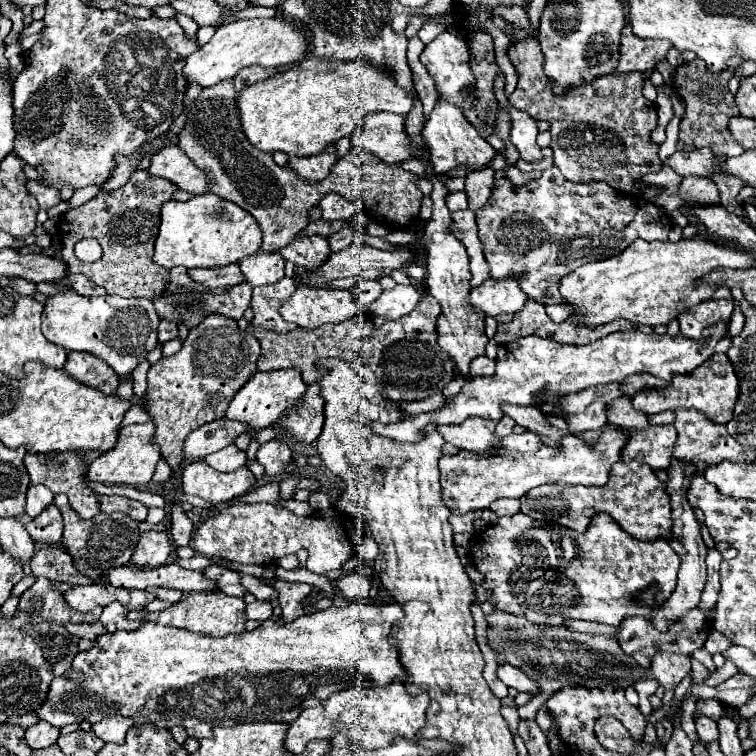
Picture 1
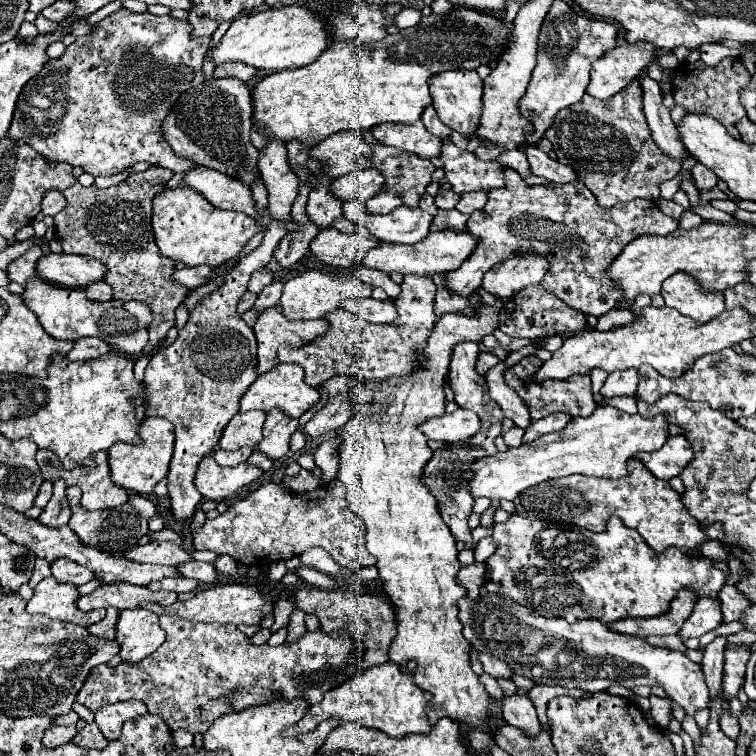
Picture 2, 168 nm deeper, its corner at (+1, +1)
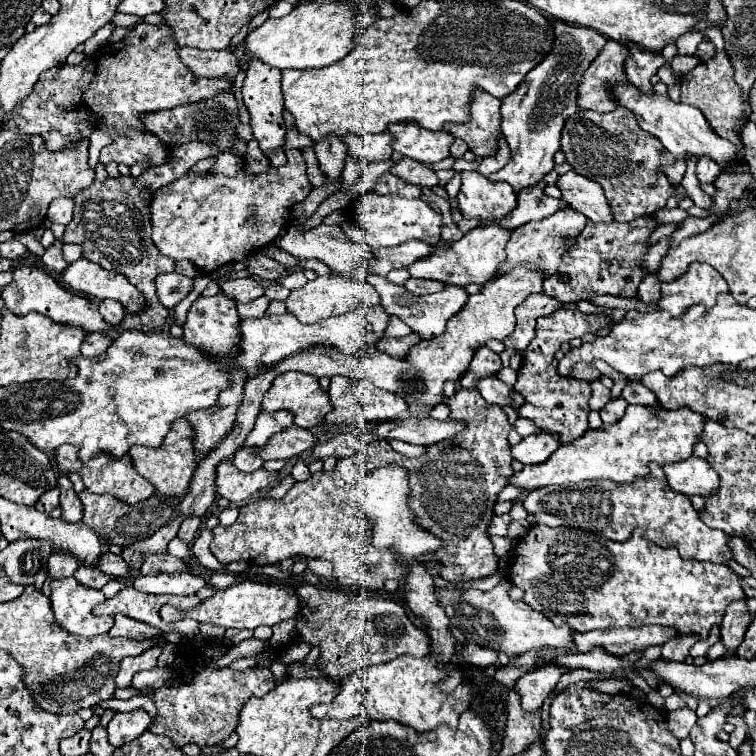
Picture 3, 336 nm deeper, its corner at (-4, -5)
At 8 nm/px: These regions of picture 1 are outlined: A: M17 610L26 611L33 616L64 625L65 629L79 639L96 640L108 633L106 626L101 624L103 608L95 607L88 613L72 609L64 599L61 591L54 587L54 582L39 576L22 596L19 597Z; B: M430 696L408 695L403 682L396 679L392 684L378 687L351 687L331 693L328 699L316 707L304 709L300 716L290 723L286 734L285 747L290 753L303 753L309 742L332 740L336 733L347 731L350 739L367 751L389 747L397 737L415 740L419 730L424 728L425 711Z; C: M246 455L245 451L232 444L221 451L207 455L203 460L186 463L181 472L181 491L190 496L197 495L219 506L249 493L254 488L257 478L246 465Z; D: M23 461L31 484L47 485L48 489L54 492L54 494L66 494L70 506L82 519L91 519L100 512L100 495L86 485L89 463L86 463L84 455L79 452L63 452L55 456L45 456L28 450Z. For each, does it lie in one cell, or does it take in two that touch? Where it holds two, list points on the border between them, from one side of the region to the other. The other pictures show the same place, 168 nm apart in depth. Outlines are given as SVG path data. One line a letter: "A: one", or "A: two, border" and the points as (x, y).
A: two, border (98, 621), (68, 623), (65, 626)
B: one
C: two, border (203, 460), (222, 472), (236, 470), (245, 464)
D: one

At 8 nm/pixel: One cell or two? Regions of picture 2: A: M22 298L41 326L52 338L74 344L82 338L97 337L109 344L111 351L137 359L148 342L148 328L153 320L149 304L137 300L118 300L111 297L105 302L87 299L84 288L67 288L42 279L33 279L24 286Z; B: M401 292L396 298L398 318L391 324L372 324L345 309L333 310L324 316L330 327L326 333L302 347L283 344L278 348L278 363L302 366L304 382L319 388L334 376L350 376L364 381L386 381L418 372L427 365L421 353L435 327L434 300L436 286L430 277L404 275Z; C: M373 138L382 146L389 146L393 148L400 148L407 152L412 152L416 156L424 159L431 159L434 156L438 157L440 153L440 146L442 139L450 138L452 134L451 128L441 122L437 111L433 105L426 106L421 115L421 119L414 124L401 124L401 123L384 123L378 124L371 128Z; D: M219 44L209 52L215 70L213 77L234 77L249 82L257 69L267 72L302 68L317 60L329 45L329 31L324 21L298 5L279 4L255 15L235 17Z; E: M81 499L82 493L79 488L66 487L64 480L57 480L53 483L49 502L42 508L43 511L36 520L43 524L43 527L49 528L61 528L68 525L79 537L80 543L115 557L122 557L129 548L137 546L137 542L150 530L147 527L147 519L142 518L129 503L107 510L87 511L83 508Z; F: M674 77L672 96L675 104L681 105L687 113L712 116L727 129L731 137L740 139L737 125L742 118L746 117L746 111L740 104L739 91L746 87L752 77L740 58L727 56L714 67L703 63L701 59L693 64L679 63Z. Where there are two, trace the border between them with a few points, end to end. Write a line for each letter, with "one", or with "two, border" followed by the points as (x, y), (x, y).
A: one
B: one
C: two, border (421, 119), (423, 125), (441, 139)
D: two, border (215, 67), (227, 62), (239, 61), (252, 65), (256, 69)
E: two, border (66, 487), (65, 495), (70, 509), (68, 524)
F: one

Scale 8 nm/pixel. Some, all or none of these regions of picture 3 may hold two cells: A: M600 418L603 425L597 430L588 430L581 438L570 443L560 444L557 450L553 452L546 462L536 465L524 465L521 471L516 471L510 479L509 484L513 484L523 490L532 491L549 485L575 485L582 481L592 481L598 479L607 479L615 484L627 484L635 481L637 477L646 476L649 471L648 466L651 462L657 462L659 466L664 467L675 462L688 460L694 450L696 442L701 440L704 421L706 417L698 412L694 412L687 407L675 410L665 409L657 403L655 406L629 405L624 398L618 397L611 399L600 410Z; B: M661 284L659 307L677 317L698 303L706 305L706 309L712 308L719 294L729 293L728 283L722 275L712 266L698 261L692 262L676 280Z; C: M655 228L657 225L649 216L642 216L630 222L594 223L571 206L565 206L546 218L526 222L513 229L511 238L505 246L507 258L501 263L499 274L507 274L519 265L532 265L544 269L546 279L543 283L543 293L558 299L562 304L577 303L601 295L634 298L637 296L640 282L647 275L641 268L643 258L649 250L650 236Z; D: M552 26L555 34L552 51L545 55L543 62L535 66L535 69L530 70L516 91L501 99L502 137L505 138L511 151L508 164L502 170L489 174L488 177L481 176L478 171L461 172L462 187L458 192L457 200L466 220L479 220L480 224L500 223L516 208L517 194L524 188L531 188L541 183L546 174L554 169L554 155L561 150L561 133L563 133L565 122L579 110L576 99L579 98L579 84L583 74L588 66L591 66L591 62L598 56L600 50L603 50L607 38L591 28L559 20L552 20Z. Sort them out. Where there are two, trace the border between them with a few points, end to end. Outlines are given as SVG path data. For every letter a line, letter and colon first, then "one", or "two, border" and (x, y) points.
A: two, border (629, 405), (617, 421), (603, 424)
B: one
C: two, border (589, 221), (574, 238), (571, 246), (561, 256), (556, 271), (546, 277)
D: two, border (488, 177), (492, 182), (505, 181), (516, 195)

